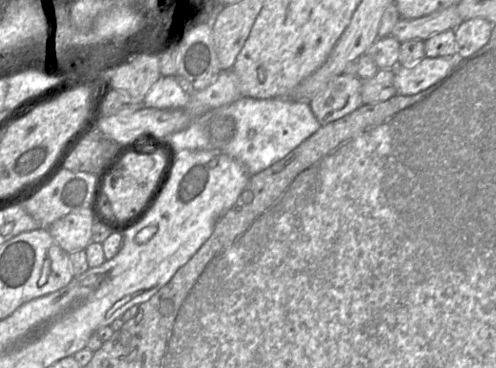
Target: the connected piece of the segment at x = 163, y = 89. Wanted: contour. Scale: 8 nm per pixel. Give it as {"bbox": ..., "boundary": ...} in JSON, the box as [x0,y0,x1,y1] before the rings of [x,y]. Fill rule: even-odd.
{"bbox":[143,76,190,109],"boundary":[[[161,76],[145,96],[143,107],[177,109],[189,100],[190,96],[182,90],[174,76]]]}

